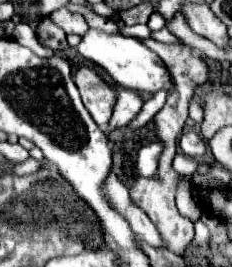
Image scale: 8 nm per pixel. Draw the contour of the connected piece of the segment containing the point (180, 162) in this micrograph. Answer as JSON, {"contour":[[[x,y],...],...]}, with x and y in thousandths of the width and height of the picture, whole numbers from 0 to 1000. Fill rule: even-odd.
{"contour":[[[767,573],[750,588],[750,640],[776,655],[828,663],[862,633],[862,618],[871,618],[871,596],[836,596],[836,588],[810,588],[793,573]]]}

